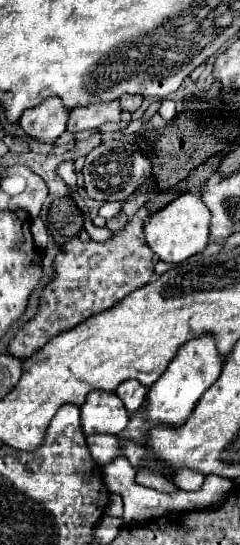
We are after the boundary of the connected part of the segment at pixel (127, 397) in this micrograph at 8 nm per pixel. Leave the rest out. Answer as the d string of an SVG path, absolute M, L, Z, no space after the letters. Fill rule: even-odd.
M126 380L126 382L122 382L116 388L116 394L124 402L124 406L126 406L128 412L136 412L142 406L142 402L144 402L146 388L138 380Z

